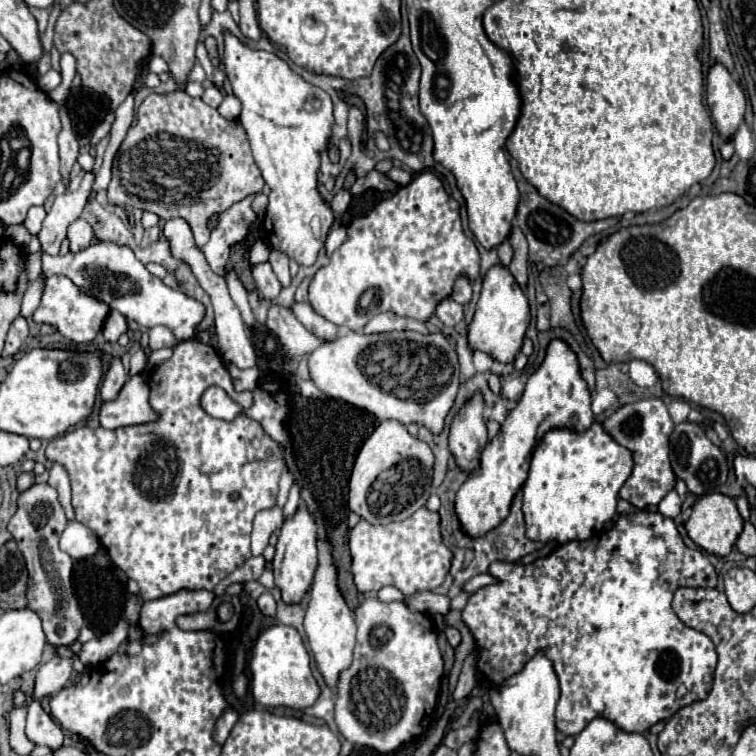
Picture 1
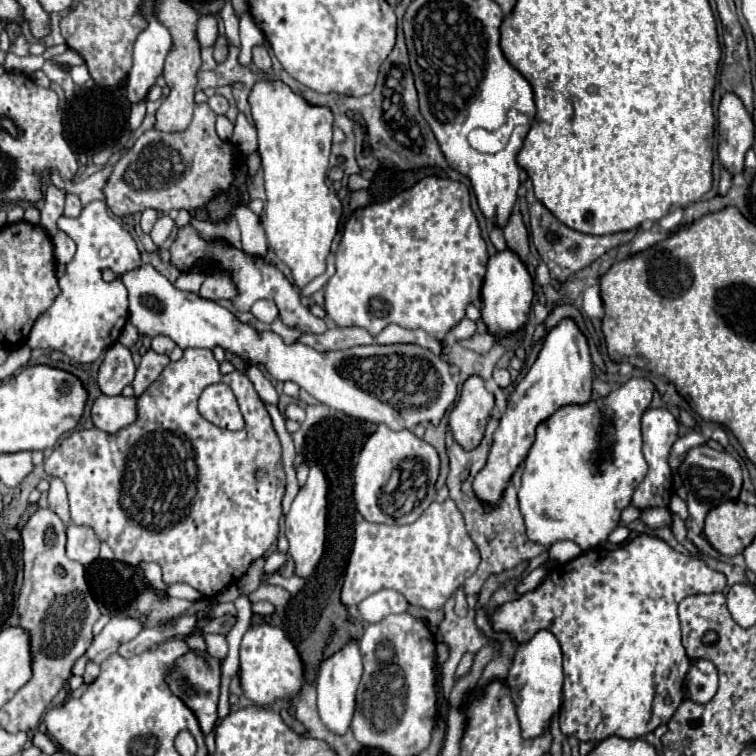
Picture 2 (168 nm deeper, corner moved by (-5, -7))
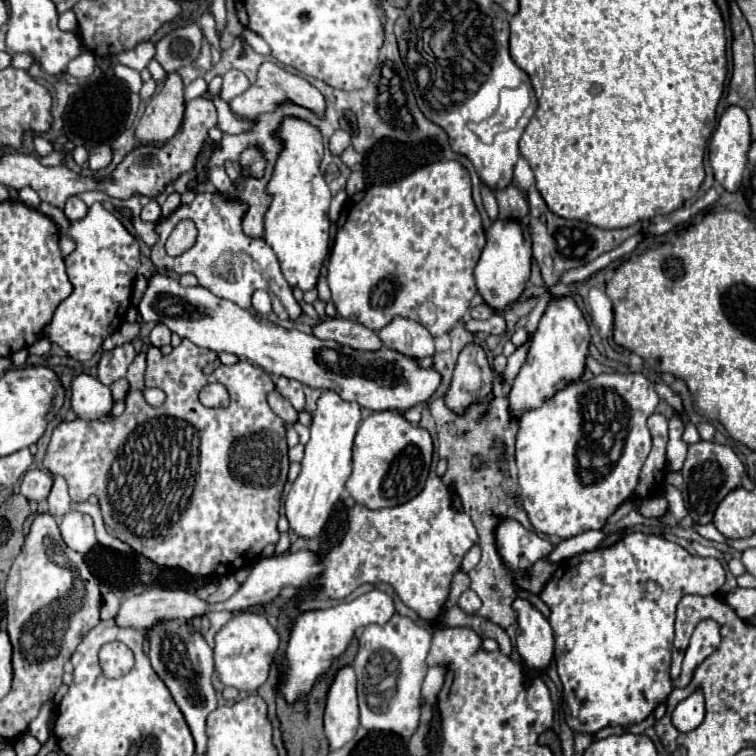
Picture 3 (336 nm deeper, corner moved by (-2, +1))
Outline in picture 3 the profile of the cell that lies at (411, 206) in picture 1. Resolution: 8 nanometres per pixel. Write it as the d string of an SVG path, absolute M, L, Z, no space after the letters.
M441 160L421 166L419 180L415 170L391 186L369 186L345 202L337 220L337 238L327 266L331 300L341 318L353 320L355 316L355 322L375 332L389 324L395 316L419 322L423 304L423 310L431 310L431 322L425 322L425 326L431 336L437 338L465 318L471 298L477 292L473 270L483 246L483 226L471 198L469 172L457 160Z

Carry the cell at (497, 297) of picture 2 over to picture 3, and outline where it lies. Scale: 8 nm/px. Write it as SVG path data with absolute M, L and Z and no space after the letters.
M495 220L487 230L487 244L475 268L477 290L495 312L505 312L523 294L531 274L531 236L517 220Z

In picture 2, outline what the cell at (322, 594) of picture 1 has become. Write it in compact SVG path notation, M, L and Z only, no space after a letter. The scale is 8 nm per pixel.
M354 640L348 642L348 646L344 646L340 652L336 652L334 656L330 656L328 660L324 660L320 664L320 674L316 678L318 710L320 710L320 720L334 734L342 736L350 730L360 676L362 676L362 654L360 654L358 644Z

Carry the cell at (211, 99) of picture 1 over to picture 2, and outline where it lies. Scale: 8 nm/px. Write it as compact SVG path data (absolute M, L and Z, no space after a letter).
M214 94L214 96L208 100L208 106L210 106L216 114L226 114L226 112L228 112L228 100L226 100L222 94Z

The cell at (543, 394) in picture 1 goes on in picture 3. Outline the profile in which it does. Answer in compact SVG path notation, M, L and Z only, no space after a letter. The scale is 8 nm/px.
M553 298L545 308L541 322L531 338L531 348L525 364L521 366L517 378L513 380L509 392L509 414L513 418L521 418L527 410L539 408L545 400L549 400L557 390L567 388L571 382L581 380L585 372L585 358L591 336L589 326L583 318L583 312L575 304L573 298Z

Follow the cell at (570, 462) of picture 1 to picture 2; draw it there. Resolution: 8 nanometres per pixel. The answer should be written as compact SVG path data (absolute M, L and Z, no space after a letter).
M630 378L606 398L562 406L548 420L538 424L536 440L524 458L522 486L518 490L520 512L532 542L552 546L558 540L572 540L582 550L592 550L618 526L620 512L630 506L632 492L648 472L648 464L642 454L640 416L650 408L654 392L656 386L650 380Z

